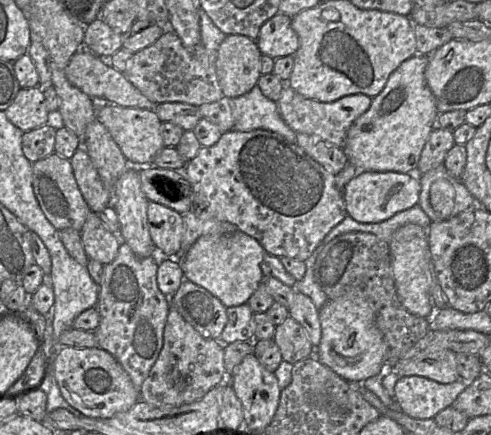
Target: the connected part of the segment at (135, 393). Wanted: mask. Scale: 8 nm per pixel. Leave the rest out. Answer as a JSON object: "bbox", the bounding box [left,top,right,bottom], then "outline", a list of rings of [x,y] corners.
{"bbox":[54,347,140,418],"outline":[[[58,347],[54,378],[63,398],[87,417],[110,418],[116,413],[128,411],[140,400],[140,390],[134,386],[122,365],[100,347]]]}

